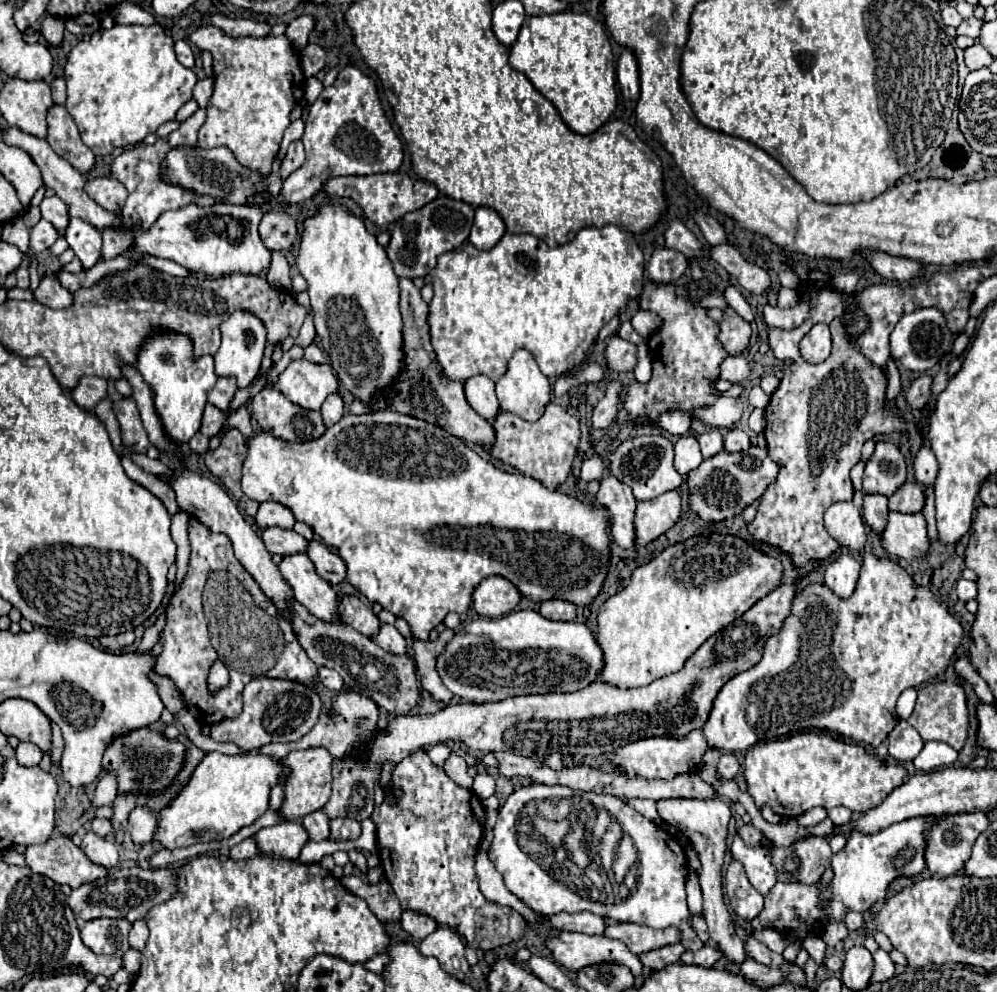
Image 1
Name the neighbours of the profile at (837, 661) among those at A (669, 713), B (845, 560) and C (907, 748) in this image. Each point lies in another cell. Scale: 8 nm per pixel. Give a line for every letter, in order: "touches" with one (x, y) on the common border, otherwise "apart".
A: touches (755, 663)
B: touches (852, 592)
C: touches (892, 728)

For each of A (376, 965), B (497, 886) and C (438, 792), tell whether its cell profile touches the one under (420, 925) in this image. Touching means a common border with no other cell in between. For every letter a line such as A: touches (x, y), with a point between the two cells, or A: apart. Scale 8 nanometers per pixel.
A: apart
B: apart
C: touches (423, 913)

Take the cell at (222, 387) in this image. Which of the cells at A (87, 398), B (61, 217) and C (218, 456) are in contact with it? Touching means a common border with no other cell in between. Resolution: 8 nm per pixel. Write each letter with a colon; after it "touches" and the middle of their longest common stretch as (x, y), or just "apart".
A: apart
B: apart
C: apart

